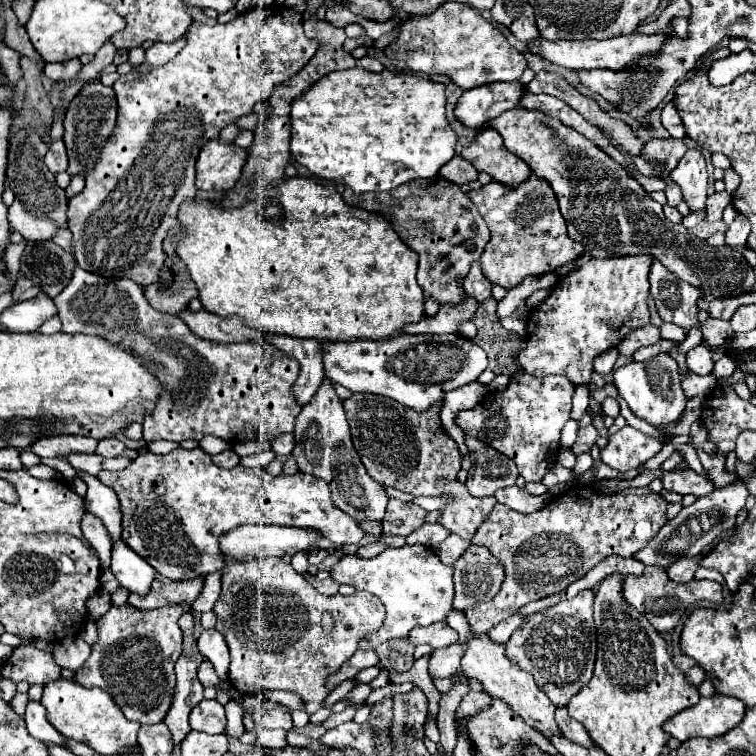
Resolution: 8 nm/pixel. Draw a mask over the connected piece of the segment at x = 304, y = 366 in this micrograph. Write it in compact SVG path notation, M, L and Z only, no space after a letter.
M265 333L265 337L269 337L269 341L287 357L293 357L299 361L301 375L299 375L299 381L295 381L293 391L301 405L309 403L309 399L315 395L315 391L319 389L325 377L321 343L317 339L295 339L295 337L271 335L271 333Z

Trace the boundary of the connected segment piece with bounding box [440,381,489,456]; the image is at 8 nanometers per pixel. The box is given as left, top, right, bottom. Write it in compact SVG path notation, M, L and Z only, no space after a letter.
M473 381L444 397L443 409L440 412L441 423L444 431L457 443L462 456L468 455L469 451L465 444L464 432L455 423L457 411L472 409L485 395L489 395L489 385Z

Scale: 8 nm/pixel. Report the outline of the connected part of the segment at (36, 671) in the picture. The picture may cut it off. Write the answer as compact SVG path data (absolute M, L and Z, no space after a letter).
M19 645L9 661L3 663L3 677L15 683L27 681L31 685L47 685L61 677L61 667L53 661L49 651L33 645Z

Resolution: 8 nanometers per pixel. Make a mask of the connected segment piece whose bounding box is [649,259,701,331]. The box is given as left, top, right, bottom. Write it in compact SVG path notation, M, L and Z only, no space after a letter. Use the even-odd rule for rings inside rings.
M653 259L649 281L661 319L689 331L697 323L697 299L701 297L701 291L675 277L659 259Z

